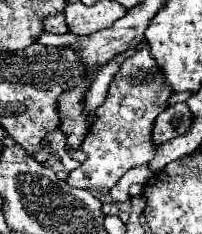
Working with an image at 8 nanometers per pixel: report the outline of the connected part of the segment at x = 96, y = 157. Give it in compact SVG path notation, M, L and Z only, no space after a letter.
M138 50L132 58L128 58L110 82L106 102L96 110L96 120L90 126L82 150L86 150L86 162L80 168L72 170L66 182L72 188L86 188L86 190L106 190L118 184L118 180L134 166L142 166L154 156L154 144L150 138L152 122L156 116L166 108L166 100L172 94L160 86L160 74L156 74L156 62L152 62L150 50Z

